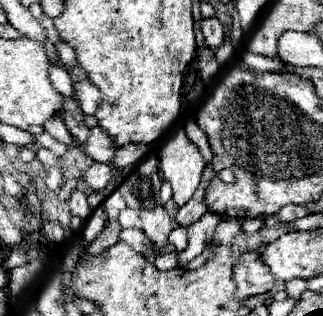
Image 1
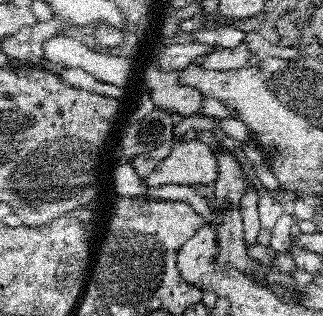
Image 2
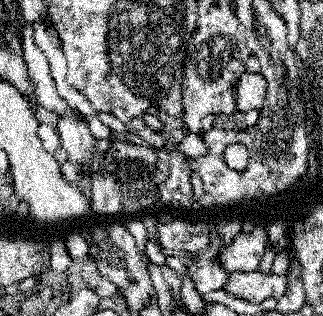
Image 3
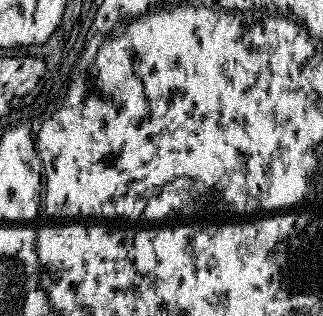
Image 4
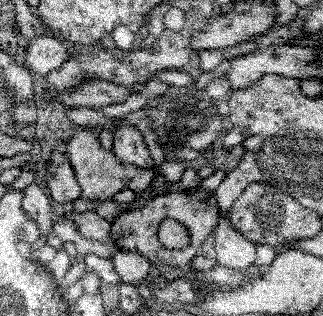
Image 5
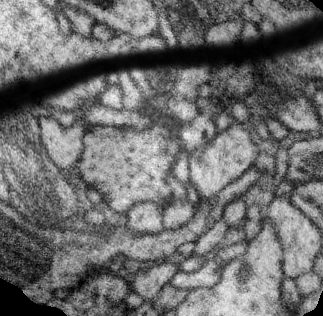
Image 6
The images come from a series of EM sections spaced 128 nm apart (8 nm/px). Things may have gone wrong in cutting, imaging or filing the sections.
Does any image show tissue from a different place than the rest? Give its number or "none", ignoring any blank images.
4

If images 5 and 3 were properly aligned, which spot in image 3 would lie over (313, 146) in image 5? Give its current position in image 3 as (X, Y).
(130, 29)

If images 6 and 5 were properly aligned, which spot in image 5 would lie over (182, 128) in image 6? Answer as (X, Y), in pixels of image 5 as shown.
(142, 161)

